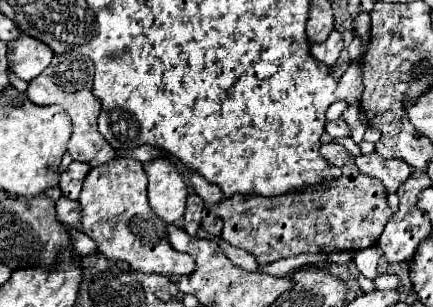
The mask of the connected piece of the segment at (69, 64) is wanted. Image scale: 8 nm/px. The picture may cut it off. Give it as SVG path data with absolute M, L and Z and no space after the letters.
M65 52L65 54L55 54L51 64L35 80L29 82L27 98L39 106L59 104L61 108L65 108L65 112L73 120L73 136L71 136L69 148L67 148L69 154L73 156L73 160L79 160L79 162L85 162L91 166L101 166L101 164L113 160L117 154L97 130L97 116L101 112L101 100L93 96L91 86L93 86L93 62L91 62L91 58L87 58L83 54Z

